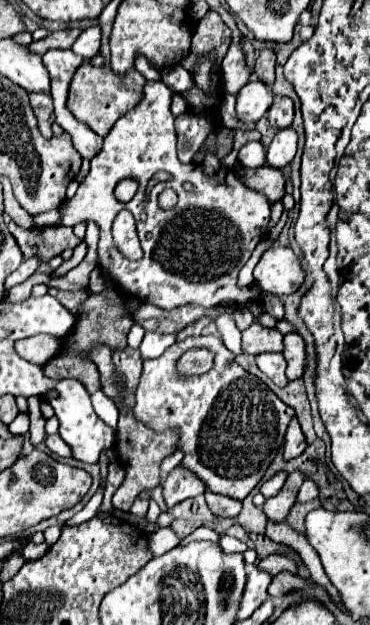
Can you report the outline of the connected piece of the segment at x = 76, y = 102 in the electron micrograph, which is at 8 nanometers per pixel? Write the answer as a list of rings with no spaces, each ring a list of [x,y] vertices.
[[[84,61],[70,81],[66,107],[80,123],[86,123],[94,133],[104,137],[126,111],[136,107],[142,87],[144,77],[136,69],[130,69],[124,75],[114,75],[110,67],[94,67],[92,63]]]

